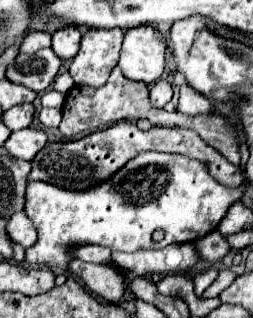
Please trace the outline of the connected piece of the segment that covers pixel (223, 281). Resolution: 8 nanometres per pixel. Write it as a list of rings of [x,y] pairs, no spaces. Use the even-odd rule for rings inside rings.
[[[223,270],[223,272],[217,276],[217,280],[203,292],[201,298],[215,298],[215,296],[219,296],[235,278],[237,278],[237,272],[235,272],[235,270]]]

